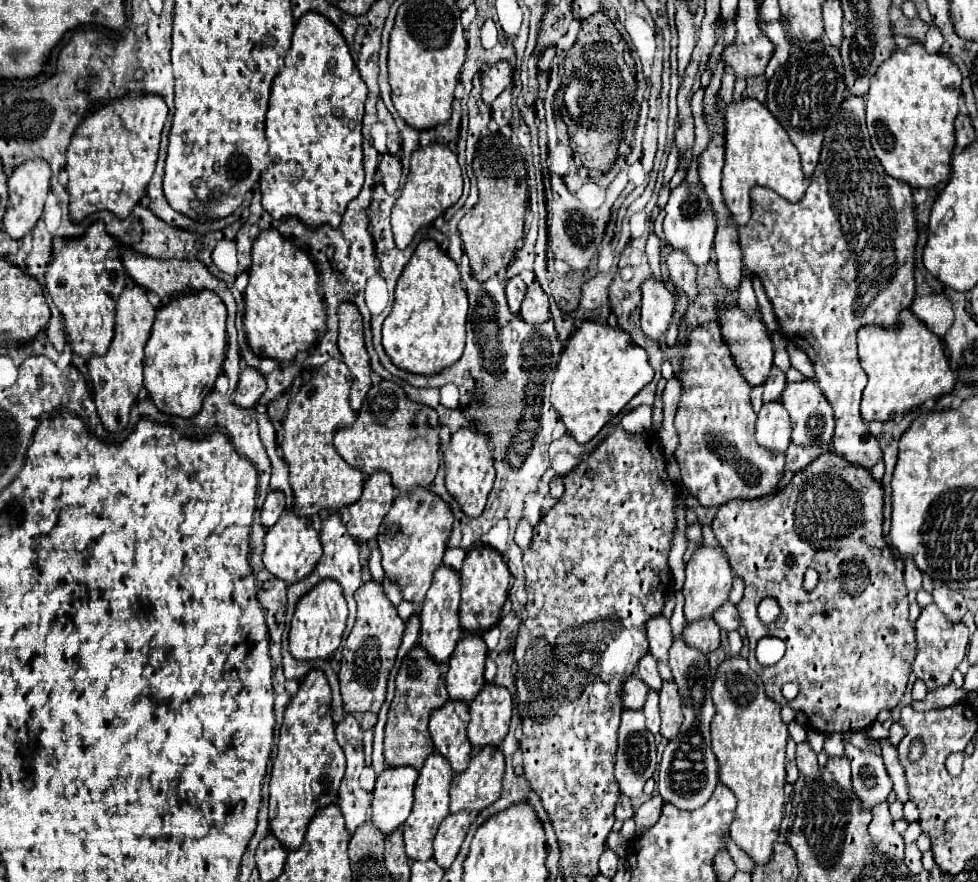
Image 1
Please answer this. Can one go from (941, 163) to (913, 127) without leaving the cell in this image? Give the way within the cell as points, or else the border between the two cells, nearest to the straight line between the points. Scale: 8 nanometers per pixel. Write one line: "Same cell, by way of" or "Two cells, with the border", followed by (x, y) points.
Same cell, by way of (934, 144)

